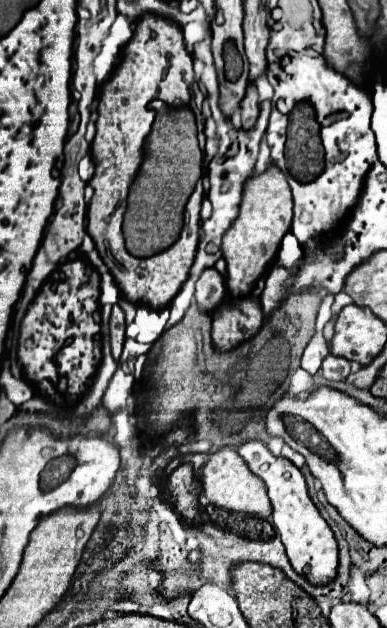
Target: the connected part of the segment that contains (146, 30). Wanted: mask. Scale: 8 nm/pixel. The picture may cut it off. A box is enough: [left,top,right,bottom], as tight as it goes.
[87,16,199,310]

